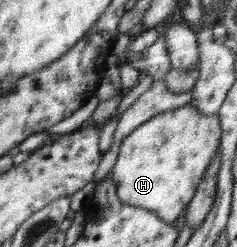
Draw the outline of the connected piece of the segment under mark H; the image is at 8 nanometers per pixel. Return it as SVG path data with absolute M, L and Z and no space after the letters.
M190 105L160 113L148 119L146 123L142 123L140 127L136 127L132 133L129 133L120 145L119 154L110 175L111 180L116 184L118 199L128 205L148 209L170 224L187 209L208 164L212 162L212 156L219 147L220 141L221 125L218 114L204 115Z

